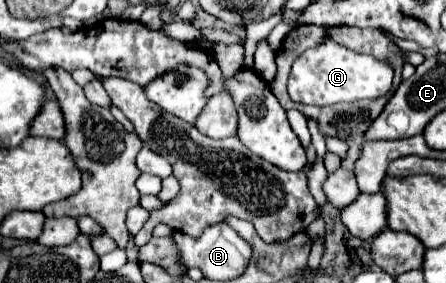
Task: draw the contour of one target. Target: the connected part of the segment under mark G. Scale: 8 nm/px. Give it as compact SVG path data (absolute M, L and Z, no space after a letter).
M331 40L306 50L289 74L289 96L293 102L329 106L335 102L355 102L361 98L379 98L391 90L393 68L371 55L359 54Z

